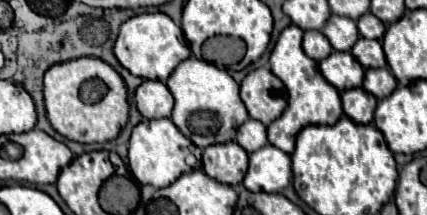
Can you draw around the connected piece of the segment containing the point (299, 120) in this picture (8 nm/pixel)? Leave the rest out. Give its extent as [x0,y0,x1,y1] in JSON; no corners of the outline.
[268,24,342,154]

